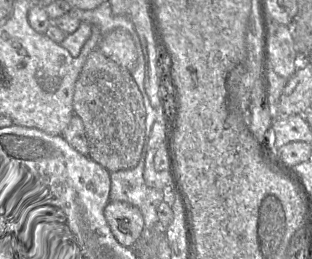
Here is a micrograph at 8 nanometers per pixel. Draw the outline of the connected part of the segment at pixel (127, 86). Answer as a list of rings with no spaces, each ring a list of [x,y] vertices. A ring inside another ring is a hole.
[[[98,50],[91,52],[75,84],[73,110],[83,123],[92,160],[110,174],[137,166],[145,139],[146,109],[129,71]]]

